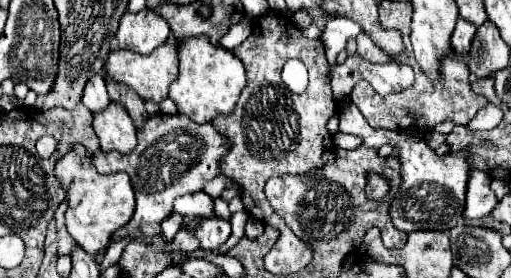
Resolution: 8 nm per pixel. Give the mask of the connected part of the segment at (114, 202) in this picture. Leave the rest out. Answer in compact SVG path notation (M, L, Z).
M77 144L73 152L65 154L57 162L57 178L67 190L69 208L65 212L67 232L87 254L101 254L107 250L115 230L123 228L135 212L135 194L127 174L99 174L93 168L93 158L87 156L85 148Z

